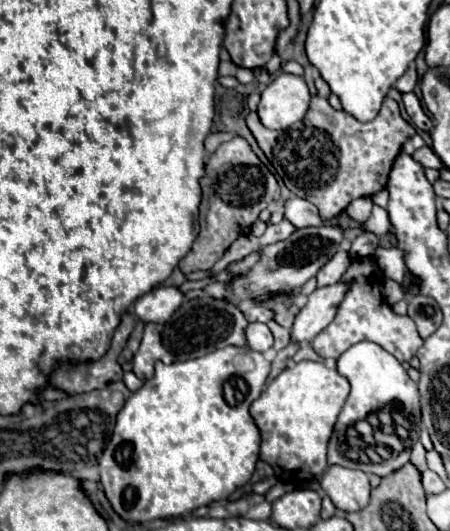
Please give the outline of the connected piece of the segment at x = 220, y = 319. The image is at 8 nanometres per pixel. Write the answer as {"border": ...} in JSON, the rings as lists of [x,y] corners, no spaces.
{"border":[[[204,295],[202,299],[188,299],[180,305],[180,309],[172,315],[168,323],[146,323],[140,349],[132,359],[134,373],[138,379],[144,381],[152,377],[154,361],[176,363],[176,361],[188,361],[200,355],[208,355],[228,345],[248,347],[246,327],[248,327],[248,321],[242,309],[234,303],[228,303],[228,299],[212,299],[210,295]]]}

